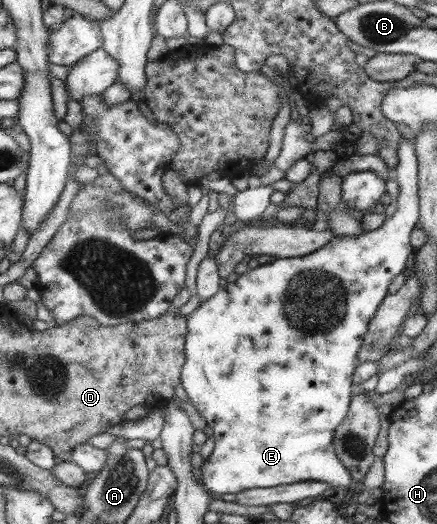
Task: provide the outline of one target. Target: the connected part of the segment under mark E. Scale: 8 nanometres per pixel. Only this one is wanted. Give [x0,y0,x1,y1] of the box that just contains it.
[180,137,419,494]

